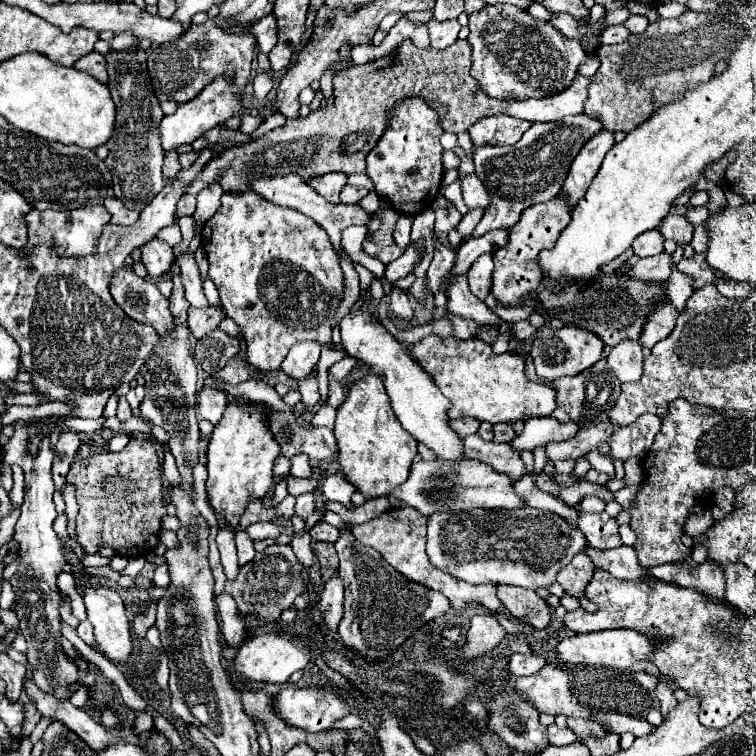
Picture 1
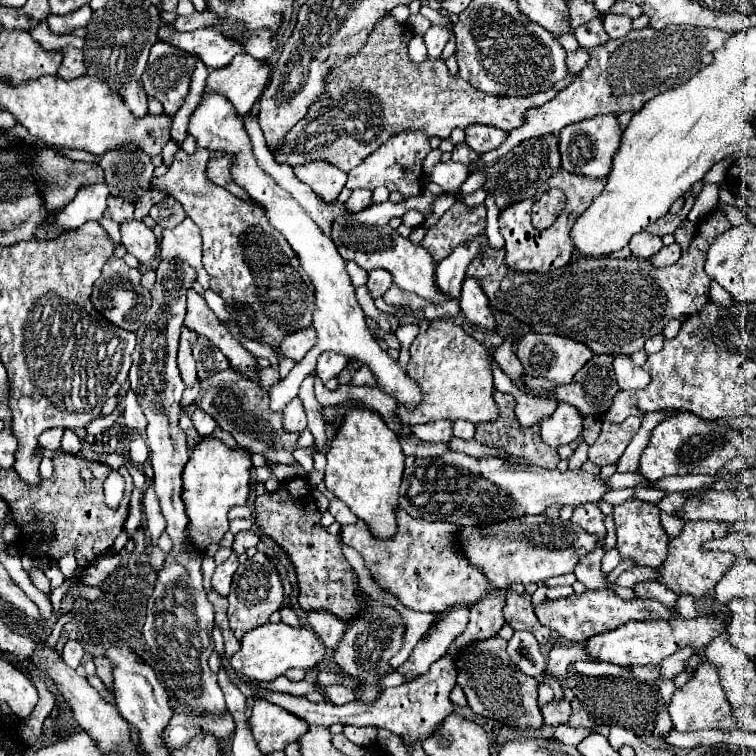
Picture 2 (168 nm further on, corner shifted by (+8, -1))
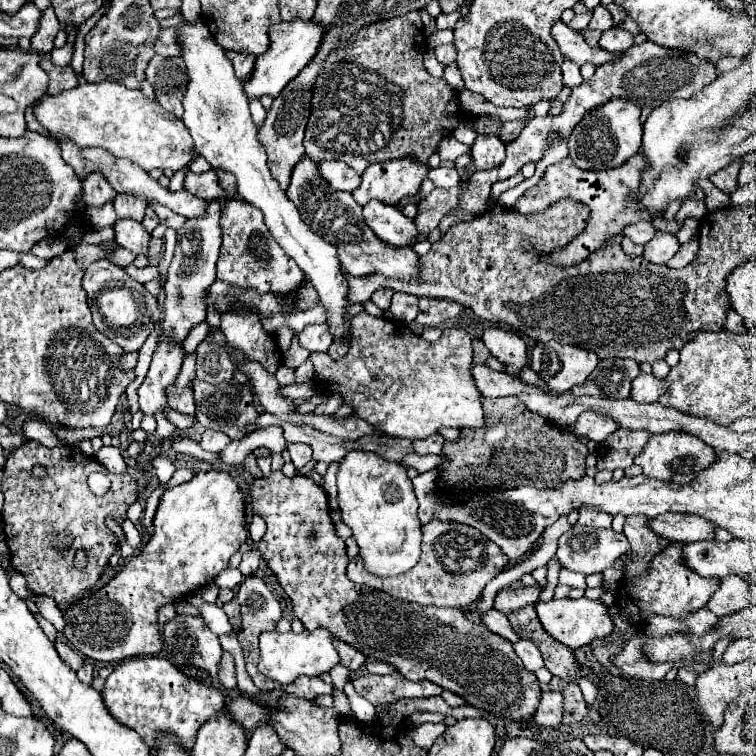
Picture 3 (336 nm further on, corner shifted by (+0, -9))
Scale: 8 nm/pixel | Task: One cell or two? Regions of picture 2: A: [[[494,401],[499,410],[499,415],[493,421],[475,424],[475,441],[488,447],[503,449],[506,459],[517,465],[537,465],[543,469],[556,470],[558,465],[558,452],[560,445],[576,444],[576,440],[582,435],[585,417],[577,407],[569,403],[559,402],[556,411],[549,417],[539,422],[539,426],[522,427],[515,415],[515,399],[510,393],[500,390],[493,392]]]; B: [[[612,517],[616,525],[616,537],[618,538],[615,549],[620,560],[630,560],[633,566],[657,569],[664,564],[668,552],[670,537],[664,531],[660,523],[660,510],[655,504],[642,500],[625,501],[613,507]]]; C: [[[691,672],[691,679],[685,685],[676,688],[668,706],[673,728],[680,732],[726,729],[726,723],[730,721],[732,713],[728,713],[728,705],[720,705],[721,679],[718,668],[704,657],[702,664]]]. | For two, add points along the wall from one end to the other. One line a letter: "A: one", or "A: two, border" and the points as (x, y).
A: two, border (539, 426), (541, 438), (555, 448)
B: one
C: one

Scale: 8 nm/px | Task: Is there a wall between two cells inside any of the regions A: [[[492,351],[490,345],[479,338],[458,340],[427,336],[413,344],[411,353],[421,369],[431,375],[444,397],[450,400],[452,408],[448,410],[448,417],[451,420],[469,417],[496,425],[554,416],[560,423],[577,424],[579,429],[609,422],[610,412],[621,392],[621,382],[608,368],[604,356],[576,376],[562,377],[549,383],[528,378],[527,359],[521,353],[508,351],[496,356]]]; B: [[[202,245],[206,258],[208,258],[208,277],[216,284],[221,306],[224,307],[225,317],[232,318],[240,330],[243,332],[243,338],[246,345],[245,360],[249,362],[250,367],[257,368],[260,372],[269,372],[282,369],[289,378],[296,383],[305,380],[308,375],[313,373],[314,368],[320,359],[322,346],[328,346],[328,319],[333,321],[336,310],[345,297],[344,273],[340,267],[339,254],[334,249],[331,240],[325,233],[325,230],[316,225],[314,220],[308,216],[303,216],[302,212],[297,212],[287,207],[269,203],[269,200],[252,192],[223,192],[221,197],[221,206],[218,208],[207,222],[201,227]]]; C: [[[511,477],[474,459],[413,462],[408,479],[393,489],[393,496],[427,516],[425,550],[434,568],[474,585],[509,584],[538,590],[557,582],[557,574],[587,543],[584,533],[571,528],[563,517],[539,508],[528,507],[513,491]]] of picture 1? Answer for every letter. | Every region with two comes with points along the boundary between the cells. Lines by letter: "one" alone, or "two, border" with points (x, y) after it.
A: two, border (553, 383), (552, 386), (556, 391), (556, 395), (552, 415)
B: two, border (322, 345), (318, 341), (312, 340), (294, 343), (283, 358), (280, 365), (281, 368)
C: two, border (525, 506), (512, 508), (474, 507), (466, 511), (456, 512), (436, 511), (427, 517)

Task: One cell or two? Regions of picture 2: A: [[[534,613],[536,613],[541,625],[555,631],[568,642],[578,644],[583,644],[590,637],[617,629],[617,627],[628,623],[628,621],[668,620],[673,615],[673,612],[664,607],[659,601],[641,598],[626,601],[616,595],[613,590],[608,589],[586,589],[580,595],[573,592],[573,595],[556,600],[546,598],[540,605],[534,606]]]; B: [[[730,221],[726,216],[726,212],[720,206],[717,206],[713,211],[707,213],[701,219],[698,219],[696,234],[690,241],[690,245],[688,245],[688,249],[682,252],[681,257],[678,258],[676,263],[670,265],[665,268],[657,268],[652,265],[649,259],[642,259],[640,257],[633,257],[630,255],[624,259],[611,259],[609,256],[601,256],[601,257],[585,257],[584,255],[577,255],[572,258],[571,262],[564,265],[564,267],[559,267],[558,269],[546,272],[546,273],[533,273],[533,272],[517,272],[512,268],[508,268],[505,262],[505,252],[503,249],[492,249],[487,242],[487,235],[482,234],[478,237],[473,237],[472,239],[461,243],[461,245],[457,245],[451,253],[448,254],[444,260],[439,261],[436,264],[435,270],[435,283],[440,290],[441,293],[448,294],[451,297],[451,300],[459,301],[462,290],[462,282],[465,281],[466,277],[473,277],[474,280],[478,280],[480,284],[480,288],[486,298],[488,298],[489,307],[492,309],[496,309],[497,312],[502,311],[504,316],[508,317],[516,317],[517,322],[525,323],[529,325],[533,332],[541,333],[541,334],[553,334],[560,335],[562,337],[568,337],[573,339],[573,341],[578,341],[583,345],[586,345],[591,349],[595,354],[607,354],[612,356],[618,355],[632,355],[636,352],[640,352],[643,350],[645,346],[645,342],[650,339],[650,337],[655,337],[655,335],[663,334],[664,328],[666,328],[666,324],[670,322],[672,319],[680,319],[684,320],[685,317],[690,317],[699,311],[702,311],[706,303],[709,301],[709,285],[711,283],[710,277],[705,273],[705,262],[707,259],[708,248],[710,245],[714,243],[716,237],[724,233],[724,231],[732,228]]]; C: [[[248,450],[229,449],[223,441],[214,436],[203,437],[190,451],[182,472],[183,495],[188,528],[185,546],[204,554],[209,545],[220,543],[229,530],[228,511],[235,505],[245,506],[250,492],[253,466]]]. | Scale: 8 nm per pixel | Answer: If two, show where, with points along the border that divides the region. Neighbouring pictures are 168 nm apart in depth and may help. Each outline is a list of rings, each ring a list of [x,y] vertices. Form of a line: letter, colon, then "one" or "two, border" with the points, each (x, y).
A: one
B: two, border (487, 242), (467, 265), (465, 271), (467, 275)
C: one

